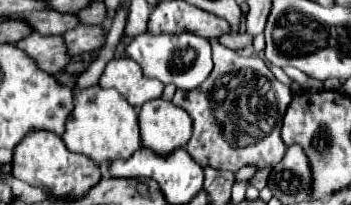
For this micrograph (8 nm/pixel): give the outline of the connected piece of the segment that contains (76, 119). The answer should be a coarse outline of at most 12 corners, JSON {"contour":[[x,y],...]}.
{"contour":[[75,88],[63,142],[105,164],[141,148],[113,88]]}

